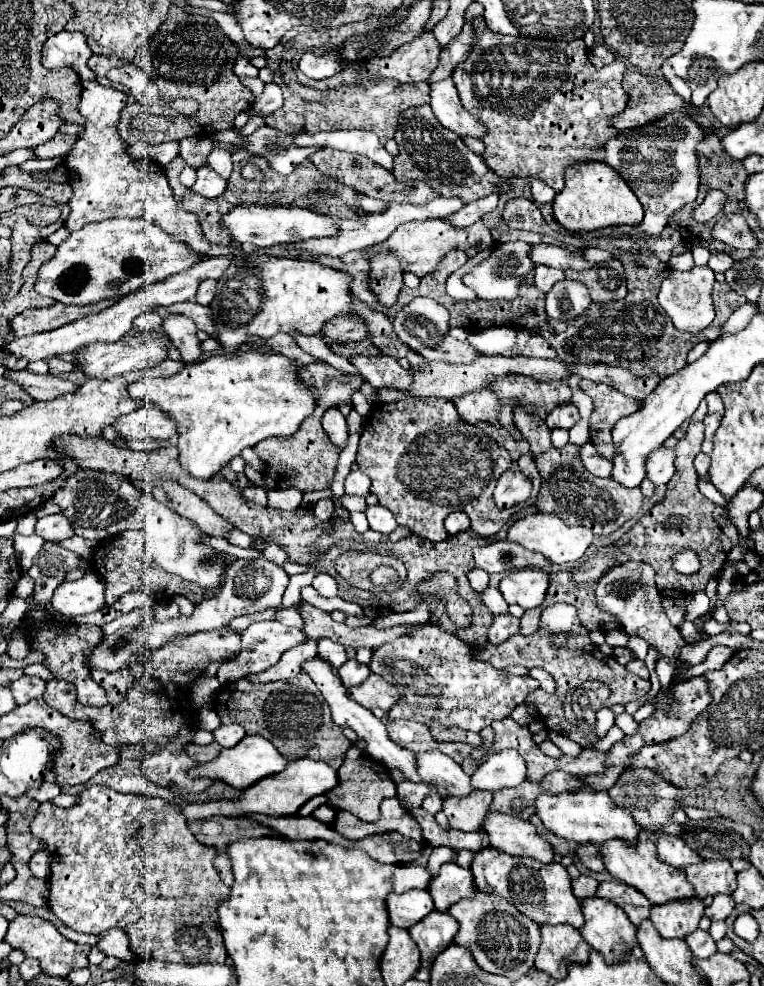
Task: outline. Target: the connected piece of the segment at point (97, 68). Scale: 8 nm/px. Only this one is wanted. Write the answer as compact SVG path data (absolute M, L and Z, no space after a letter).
M92 56L92 58L88 60L88 68L98 76L96 80L98 80L100 84L108 84L111 88L118 88L118 90L122 90L122 92L126 92L126 94L132 96L124 86L114 84L112 80L106 78L106 72L108 72L110 68L114 68L114 66L124 66L124 64L128 64L128 62L134 62L134 58L132 58L132 60L122 60L122 58L116 58L116 56Z

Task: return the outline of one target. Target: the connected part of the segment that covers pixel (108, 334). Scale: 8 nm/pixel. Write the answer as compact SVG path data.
M210 256L206 258L204 262L198 262L196 266L192 266L192 270L186 270L184 274L174 274L172 278L164 280L164 282L156 282L156 286L144 286L140 290L134 290L132 294L126 294L124 298L120 298L118 302L114 302L112 306L104 308L102 312L98 314L90 314L90 316L84 316L80 318L78 322L70 322L66 326L60 326L52 332L44 332L44 334L32 334L28 338L18 338L18 340L12 340L10 344L2 346L2 354L4 356L14 356L14 358L26 358L28 362L34 362L34 360L42 360L42 358L48 358L48 356L62 356L66 352L74 352L74 350L80 350L92 342L98 342L98 340L104 340L104 342L116 342L120 340L130 328L132 328L132 320L144 312L148 312L150 308L158 308L158 306L170 306L170 304L176 304L176 302L184 302L184 300L192 300L192 296L196 294L198 290L198 284L204 280L204 278L214 278L218 280L224 270L228 268L230 260L234 256Z

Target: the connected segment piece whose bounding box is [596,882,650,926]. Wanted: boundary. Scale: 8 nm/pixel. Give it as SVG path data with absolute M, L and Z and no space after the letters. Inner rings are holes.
M600 882L596 896L618 904L634 922L634 926L638 926L650 914L648 898L624 882Z

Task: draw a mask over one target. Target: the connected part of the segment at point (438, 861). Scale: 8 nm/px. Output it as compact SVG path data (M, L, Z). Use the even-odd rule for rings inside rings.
M440 846L440 848L434 848L434 850L432 850L430 860L428 860L428 868L432 870L432 876L438 874L440 866L442 866L444 862L452 860L452 854L454 854L454 850L452 850L450 846Z

